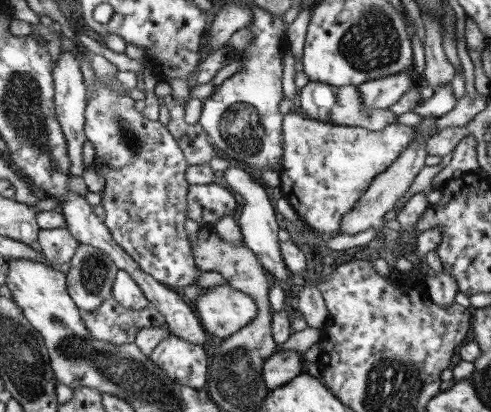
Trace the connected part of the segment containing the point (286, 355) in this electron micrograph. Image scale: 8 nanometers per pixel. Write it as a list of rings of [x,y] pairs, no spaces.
[[[280,350],[266,360],[264,364],[264,381],[268,389],[283,386],[296,374],[304,371],[304,360],[294,350]]]

